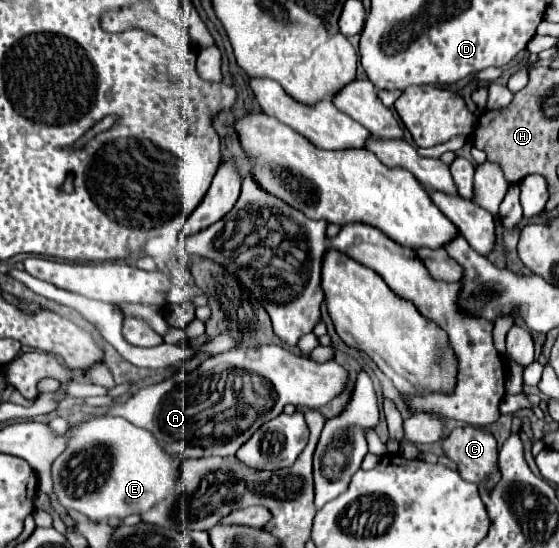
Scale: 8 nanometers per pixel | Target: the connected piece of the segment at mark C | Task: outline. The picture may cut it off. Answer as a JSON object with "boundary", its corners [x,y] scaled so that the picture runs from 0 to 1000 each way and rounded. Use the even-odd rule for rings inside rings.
{"boundary":[[[830,777],[816,781],[794,803],[794,825],[819,847],[819,861],[830,876],[859,883],[866,869],[884,869],[891,843],[887,799],[869,781]]]}

